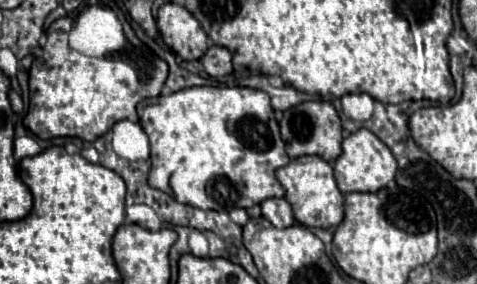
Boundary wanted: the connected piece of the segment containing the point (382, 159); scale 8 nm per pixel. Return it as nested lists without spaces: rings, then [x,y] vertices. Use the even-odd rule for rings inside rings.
[[[358,129],[342,141],[342,155],[334,161],[334,177],[342,193],[368,191],[376,193],[386,187],[396,175],[396,161],[390,149],[368,129]]]

